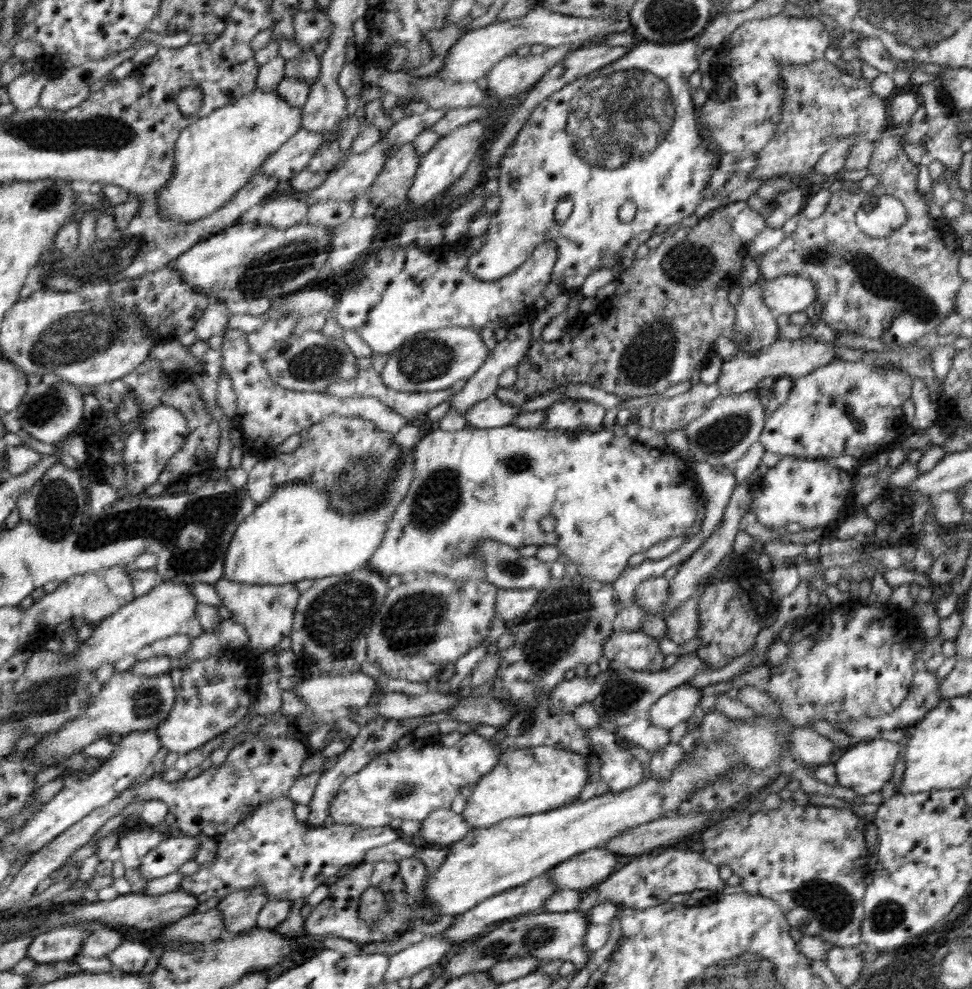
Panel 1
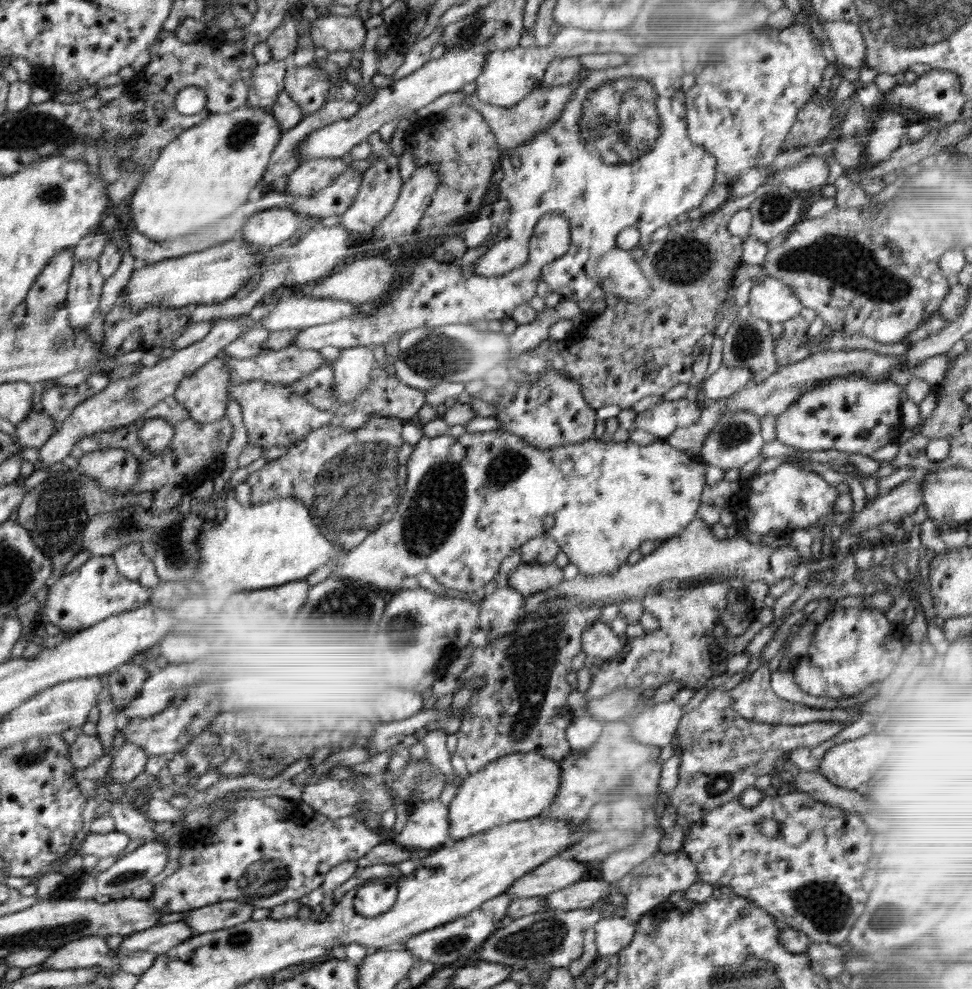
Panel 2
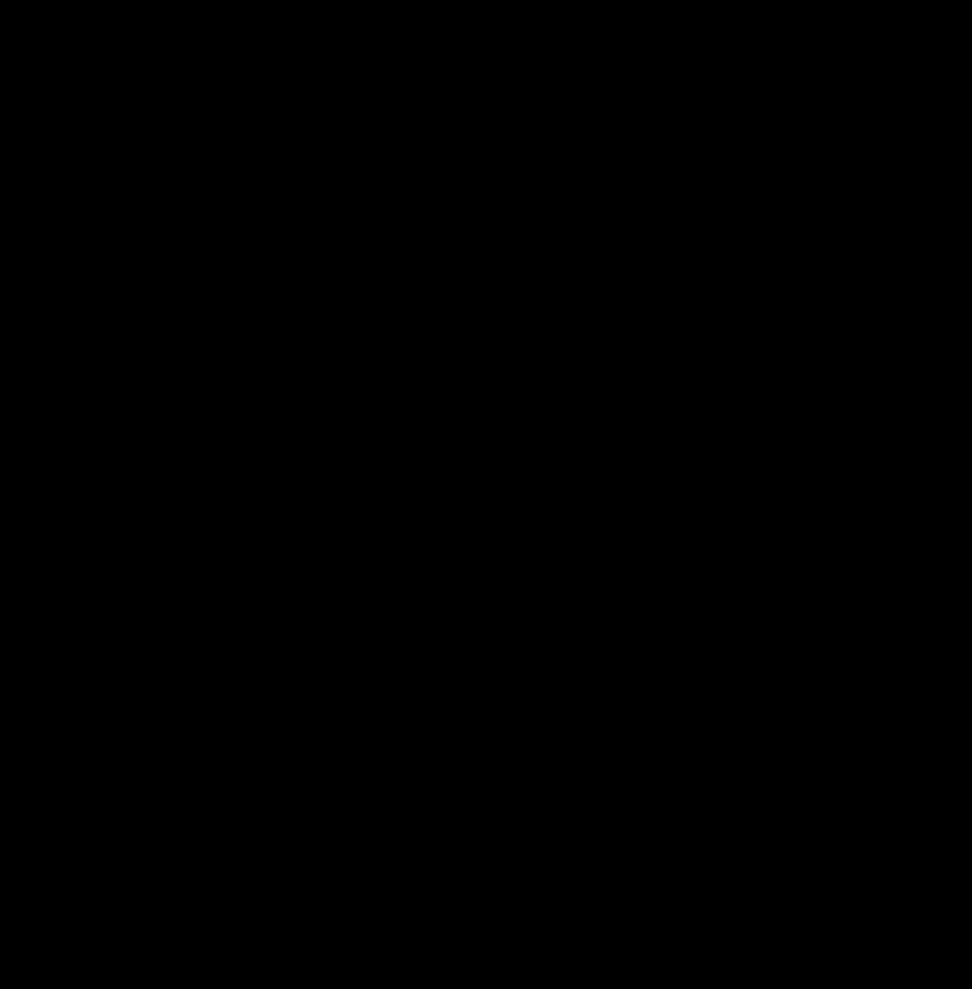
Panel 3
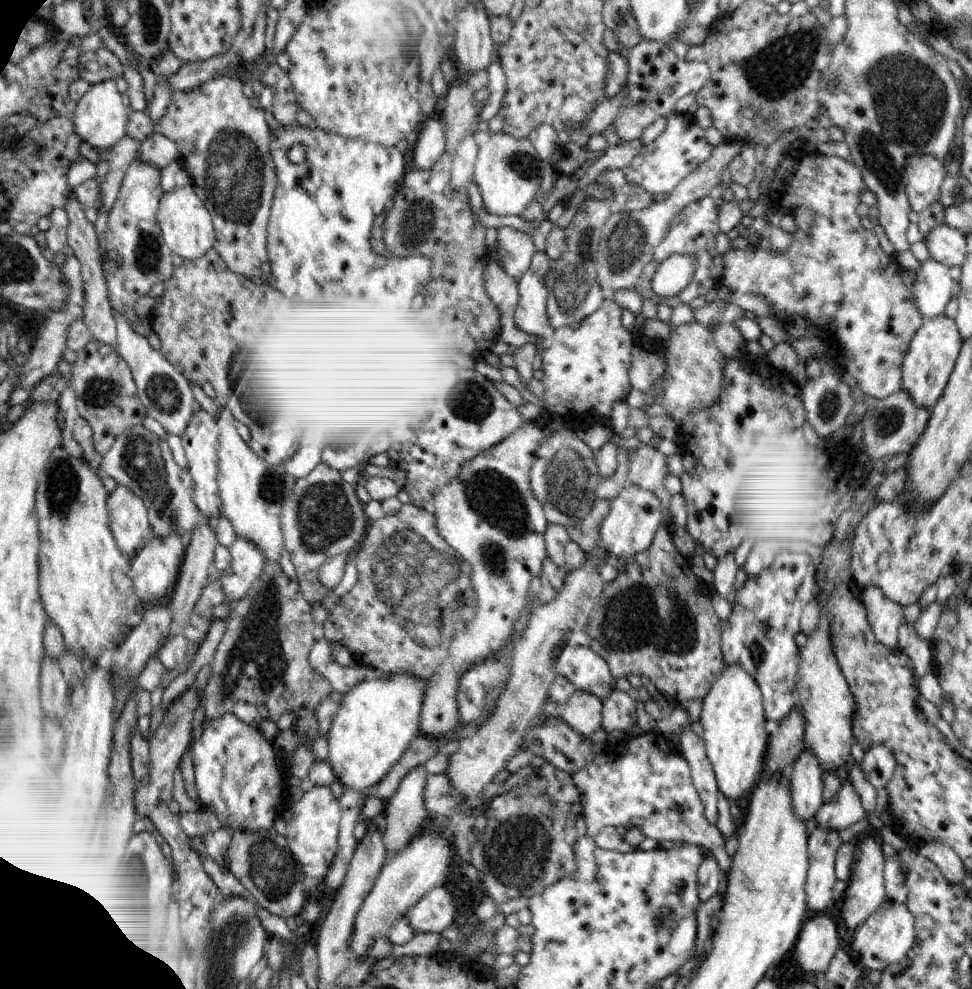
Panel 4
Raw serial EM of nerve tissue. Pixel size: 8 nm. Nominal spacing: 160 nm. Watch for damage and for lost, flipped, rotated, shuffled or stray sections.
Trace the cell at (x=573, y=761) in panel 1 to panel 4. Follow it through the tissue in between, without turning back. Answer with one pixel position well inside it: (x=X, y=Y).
(x=734, y=715)

